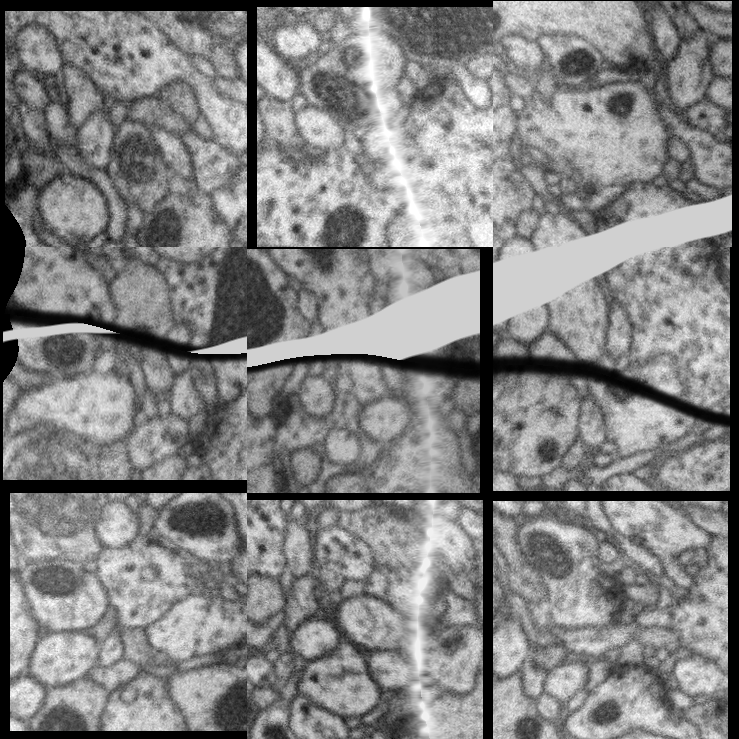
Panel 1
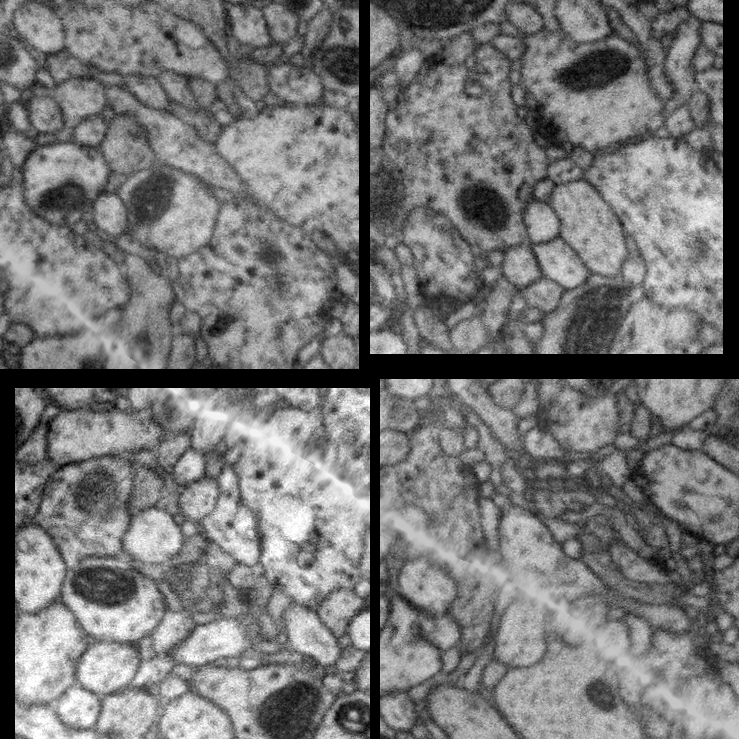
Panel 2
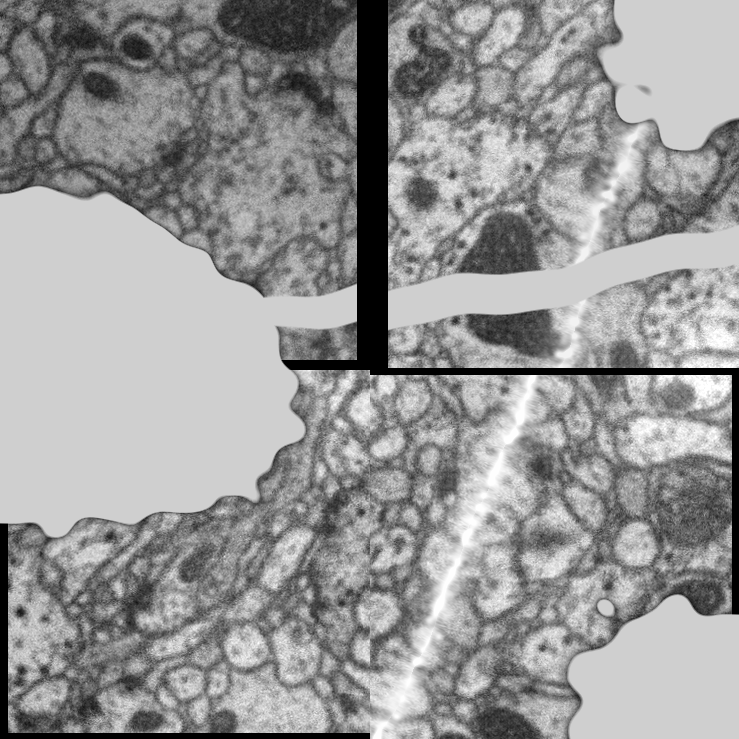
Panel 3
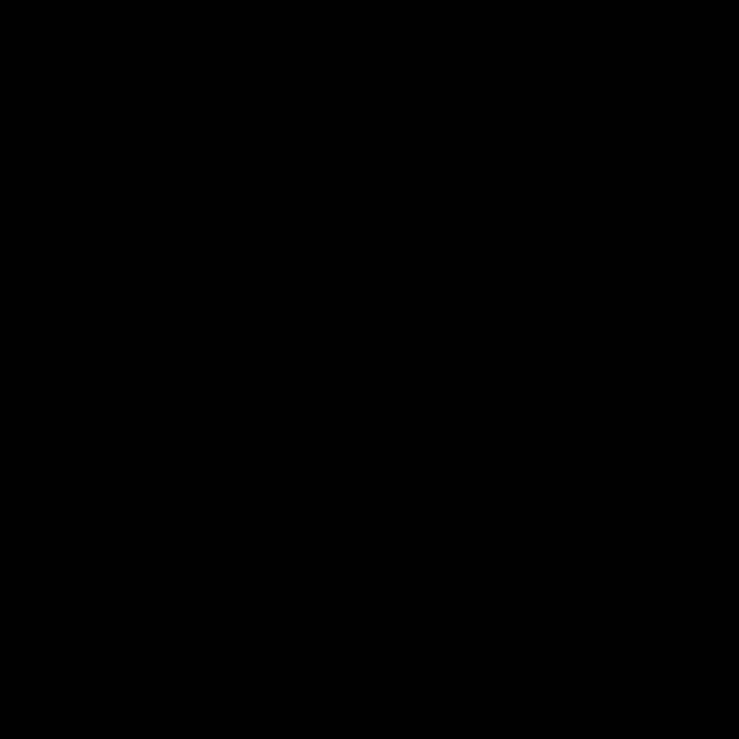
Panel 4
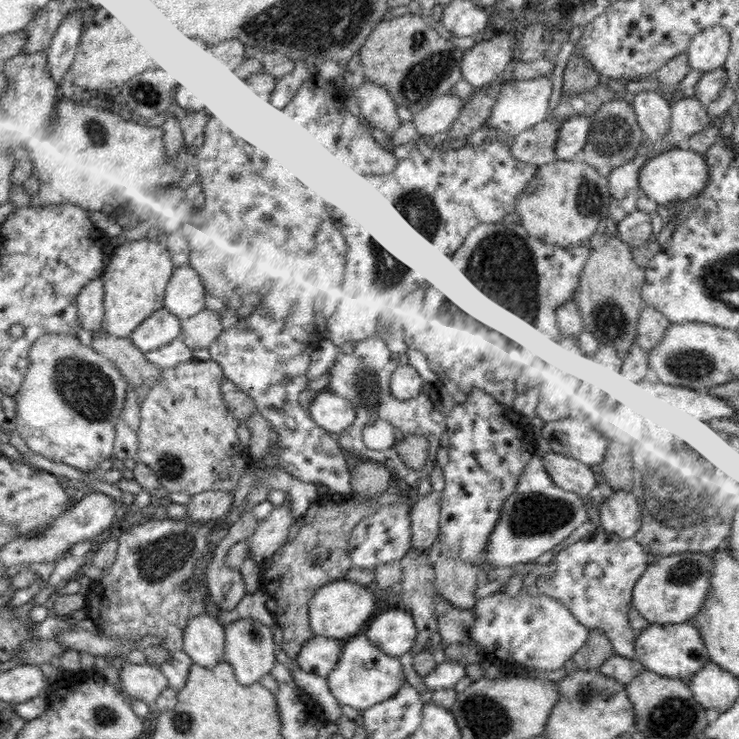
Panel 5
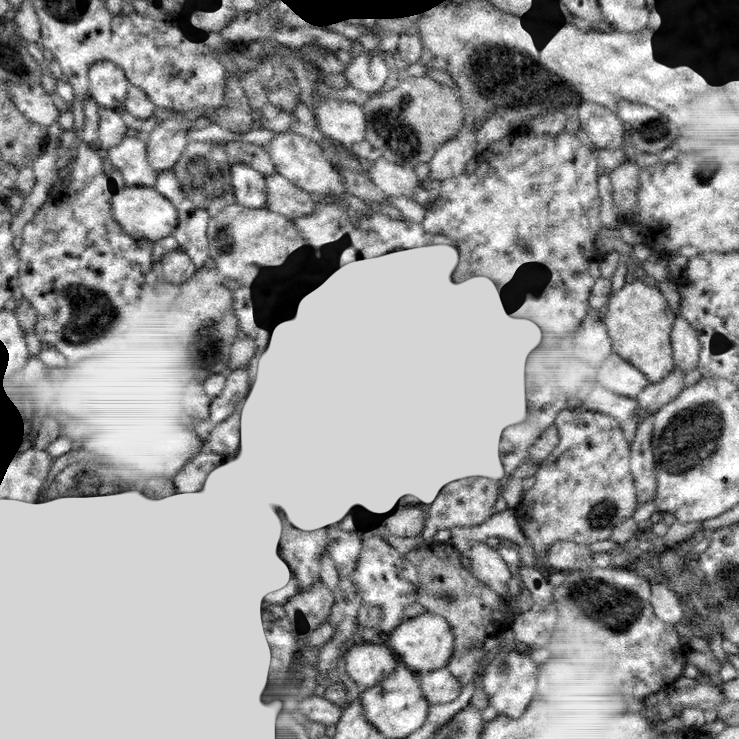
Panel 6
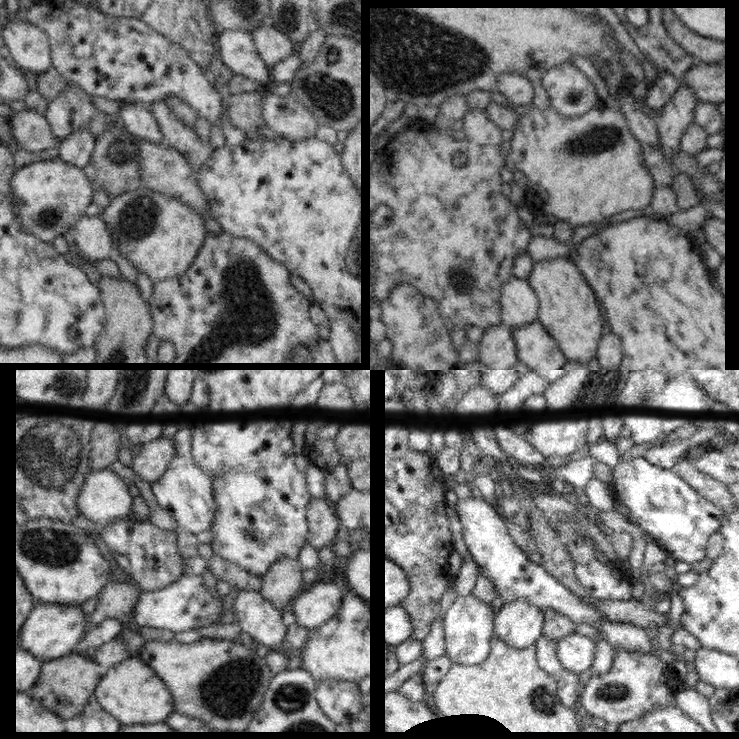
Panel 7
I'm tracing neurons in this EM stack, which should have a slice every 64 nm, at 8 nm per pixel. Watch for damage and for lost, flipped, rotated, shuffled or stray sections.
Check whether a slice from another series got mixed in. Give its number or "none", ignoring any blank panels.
none

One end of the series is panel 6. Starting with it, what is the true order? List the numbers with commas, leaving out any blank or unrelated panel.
6, 5, 1, 3, 7, 2

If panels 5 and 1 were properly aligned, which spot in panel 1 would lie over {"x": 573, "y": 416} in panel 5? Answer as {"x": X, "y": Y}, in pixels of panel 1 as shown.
{"x": 164, "y": 409}

